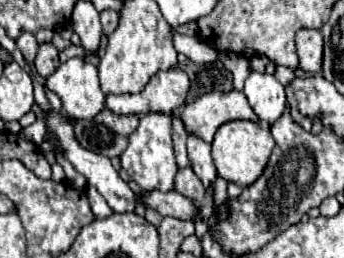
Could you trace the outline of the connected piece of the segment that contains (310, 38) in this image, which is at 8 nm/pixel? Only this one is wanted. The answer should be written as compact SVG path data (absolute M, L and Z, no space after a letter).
M299 30L295 36L299 66L305 72L319 74L323 66L323 34L319 30Z

